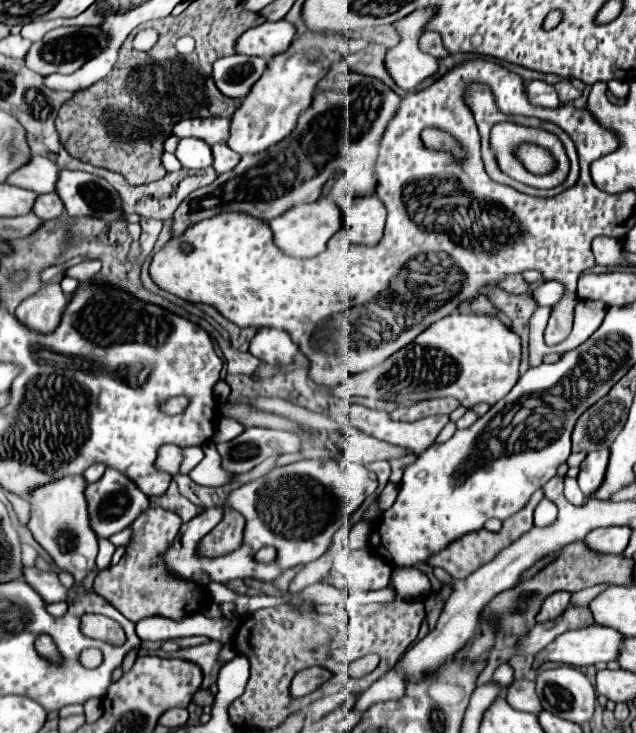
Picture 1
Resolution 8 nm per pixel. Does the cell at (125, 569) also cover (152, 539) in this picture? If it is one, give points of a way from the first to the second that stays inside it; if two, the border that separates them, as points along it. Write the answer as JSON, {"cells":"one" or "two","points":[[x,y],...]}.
{"cells":"one","points":[[132,568]]}

